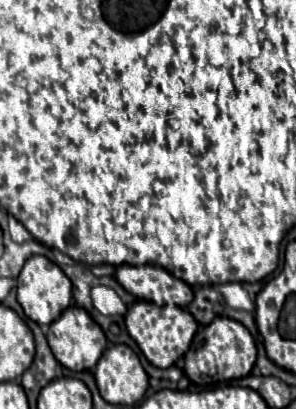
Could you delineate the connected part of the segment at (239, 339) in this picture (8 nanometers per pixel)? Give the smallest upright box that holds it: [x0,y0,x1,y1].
[184,318,256,386]

